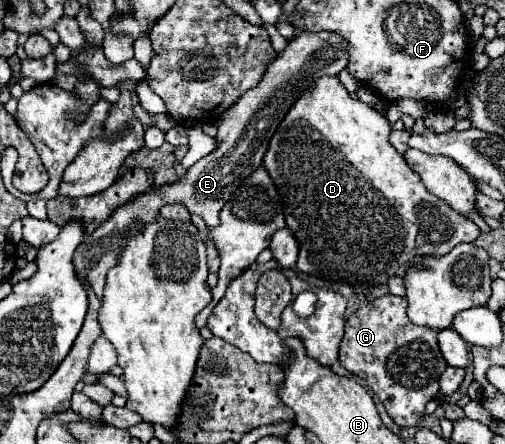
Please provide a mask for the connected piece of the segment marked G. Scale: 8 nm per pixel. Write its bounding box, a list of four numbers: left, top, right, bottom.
[339,294,449,428]

